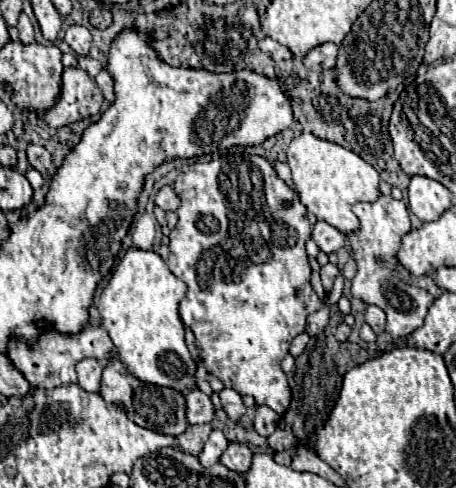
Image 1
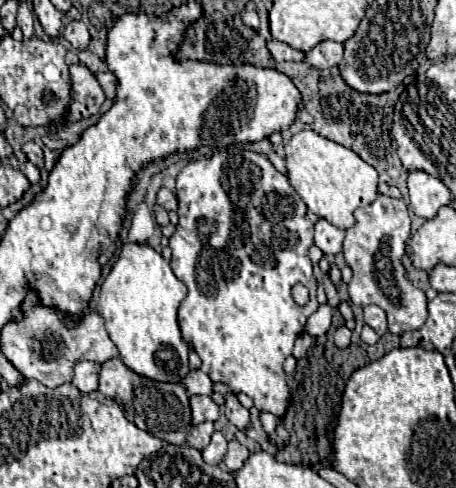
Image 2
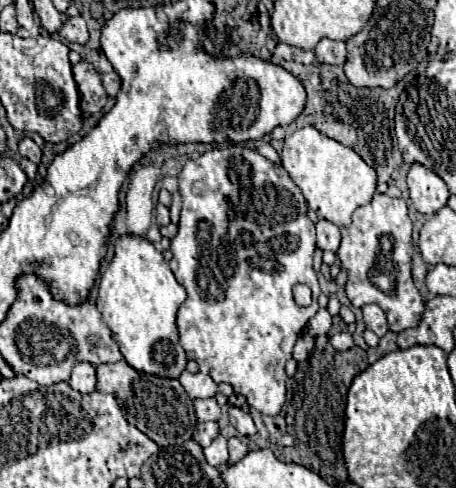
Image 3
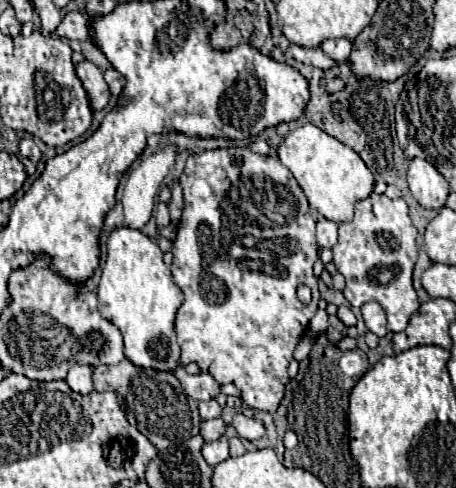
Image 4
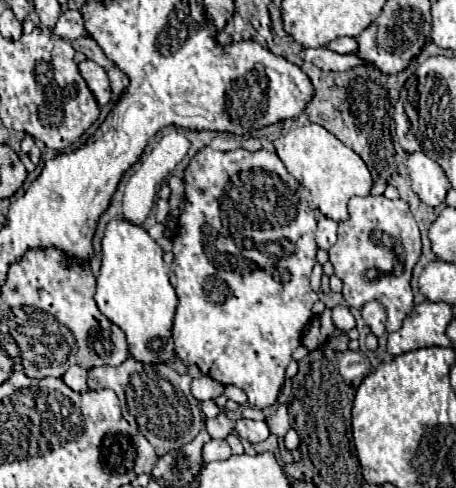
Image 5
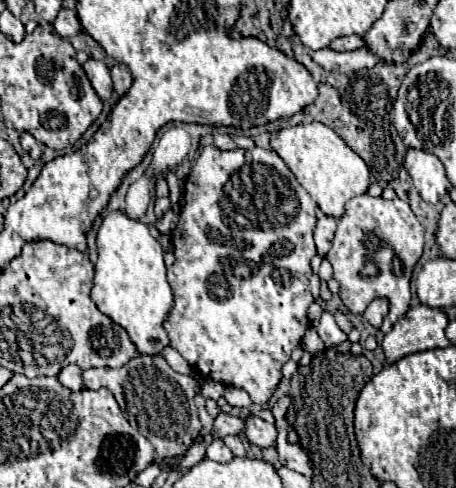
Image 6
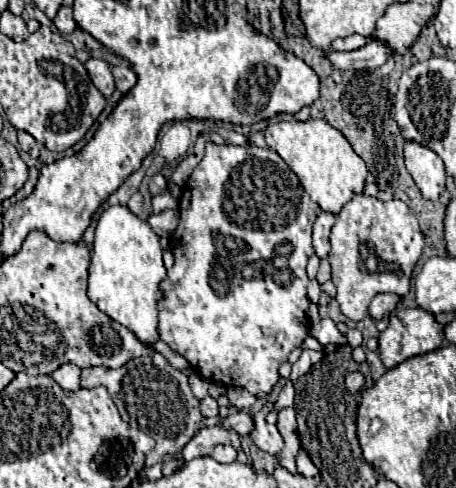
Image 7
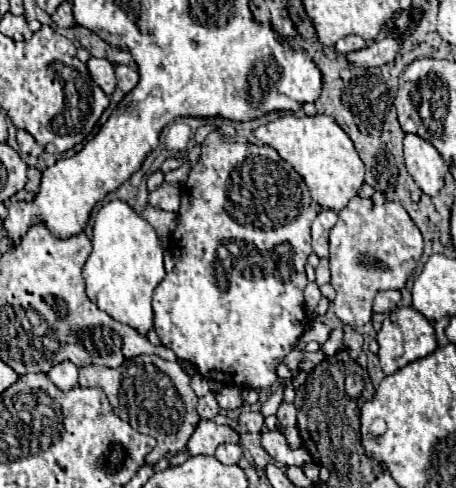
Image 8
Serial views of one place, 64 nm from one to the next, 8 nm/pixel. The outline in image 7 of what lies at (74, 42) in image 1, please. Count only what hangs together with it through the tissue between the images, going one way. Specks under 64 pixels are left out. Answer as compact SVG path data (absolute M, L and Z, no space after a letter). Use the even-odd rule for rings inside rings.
M62 6L62 8L58 10L56 18L54 18L54 24L56 24L56 28L58 28L62 34L72 32L72 30L76 28L76 22L74 22L74 18L72 18L72 8L70 8L70 6Z

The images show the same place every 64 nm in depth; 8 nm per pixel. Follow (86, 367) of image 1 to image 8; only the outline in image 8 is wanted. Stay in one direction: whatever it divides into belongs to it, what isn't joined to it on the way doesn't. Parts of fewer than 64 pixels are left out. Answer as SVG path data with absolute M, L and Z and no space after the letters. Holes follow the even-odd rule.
M64 360L64 362L60 362L60 364L56 364L56 366L50 368L48 378L50 378L60 390L70 390L70 388L74 388L74 386L78 384L78 368L76 368L72 362Z

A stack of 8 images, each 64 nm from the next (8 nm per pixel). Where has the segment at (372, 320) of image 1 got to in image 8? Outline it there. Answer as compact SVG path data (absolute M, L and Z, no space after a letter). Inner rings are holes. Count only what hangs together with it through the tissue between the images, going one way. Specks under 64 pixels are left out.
M382 290L374 298L374 312L390 312L398 306L400 292L398 290Z

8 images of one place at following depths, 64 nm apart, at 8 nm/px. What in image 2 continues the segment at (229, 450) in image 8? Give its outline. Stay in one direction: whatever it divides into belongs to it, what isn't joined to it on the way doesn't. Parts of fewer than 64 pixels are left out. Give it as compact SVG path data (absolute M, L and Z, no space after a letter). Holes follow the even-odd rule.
M214 432L210 444L202 450L202 456L206 464L222 464L226 456L226 438L220 432Z

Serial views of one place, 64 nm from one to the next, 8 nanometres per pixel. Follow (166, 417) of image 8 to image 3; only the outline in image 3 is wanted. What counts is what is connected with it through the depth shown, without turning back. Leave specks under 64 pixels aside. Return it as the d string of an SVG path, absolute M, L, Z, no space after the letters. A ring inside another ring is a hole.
M120 360L116 364L100 364L96 368L96 376L96 390L104 394L114 394L116 400L126 408L128 416L134 416L136 428L144 432L150 440L154 440L160 448L182 444L192 438L198 424L194 402L188 398L176 378L160 378L154 374L138 372L126 360Z

